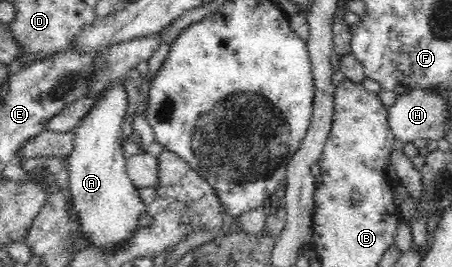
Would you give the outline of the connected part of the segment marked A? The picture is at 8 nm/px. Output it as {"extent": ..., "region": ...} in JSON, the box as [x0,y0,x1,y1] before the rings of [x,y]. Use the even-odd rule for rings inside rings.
{"extent":[66,82,146,251],"region":[[[119,82],[119,84],[111,85],[108,89],[105,89],[99,96],[97,96],[94,105],[91,107],[89,112],[85,113],[85,116],[77,123],[77,126],[72,130],[74,132],[74,147],[73,150],[69,153],[69,156],[66,158],[68,162],[68,176],[69,176],[69,188],[70,194],[72,194],[72,206],[75,212],[77,213],[77,219],[79,219],[79,232],[81,236],[88,237],[92,244],[91,247],[99,247],[101,251],[108,251],[112,249],[115,245],[124,245],[136,231],[137,220],[141,214],[146,213],[146,205],[139,197],[138,188],[135,188],[133,182],[129,178],[129,175],[126,171],[126,158],[123,155],[122,139],[121,134],[123,134],[123,120],[125,120],[125,112],[127,112],[127,106],[129,106],[129,98],[127,97],[127,92],[125,91],[124,82]]]}

